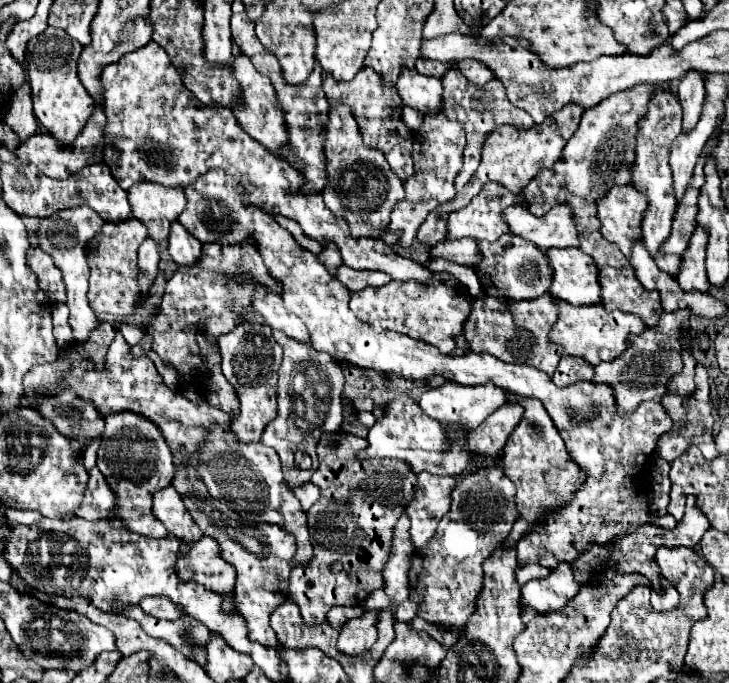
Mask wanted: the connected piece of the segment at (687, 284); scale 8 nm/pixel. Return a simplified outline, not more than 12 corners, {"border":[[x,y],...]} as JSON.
{"border":[[696,228],[676,280],[686,292],[708,292],[708,234]]}

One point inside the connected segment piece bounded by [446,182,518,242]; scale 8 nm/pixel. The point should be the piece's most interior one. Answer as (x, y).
(480, 219)

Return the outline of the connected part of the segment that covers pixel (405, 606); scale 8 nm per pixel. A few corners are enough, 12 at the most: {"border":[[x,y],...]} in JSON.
{"border":[[410,600],[396,608],[400,622],[410,622],[418,614],[418,606]]}

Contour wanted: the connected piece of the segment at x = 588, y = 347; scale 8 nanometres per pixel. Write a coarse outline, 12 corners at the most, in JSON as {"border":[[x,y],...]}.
{"border":[[602,304],[572,306],[548,340],[592,366],[614,360],[628,334],[644,330],[638,316]]}

